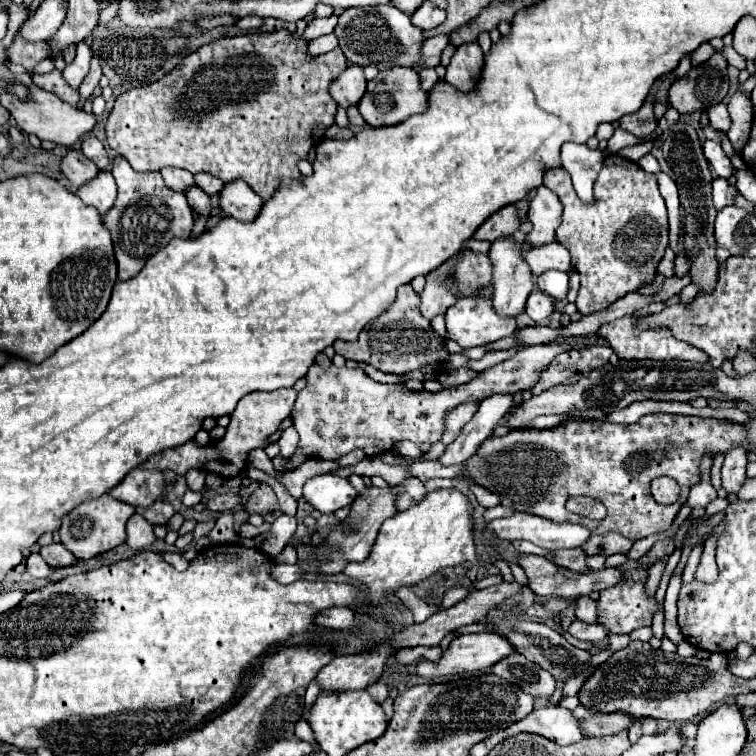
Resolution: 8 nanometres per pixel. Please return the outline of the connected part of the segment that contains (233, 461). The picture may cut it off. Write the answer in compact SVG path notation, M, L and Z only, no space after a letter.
M284 388L280 392L252 392L248 396L244 396L236 410L230 416L230 424L226 428L226 436L222 440L210 442L206 448L198 448L198 444L194 440L186 442L184 446L160 452L156 456L152 456L148 462L144 462L144 468L160 468L160 470L174 470L178 474L186 474L190 468L200 468L200 470L208 470L208 472L216 472L224 478L232 478L238 474L238 456L242 458L242 462L246 462L246 454L252 448L264 448L266 446L266 438L270 434L274 434L280 426L280 422L284 418L290 416L294 402L296 402L298 392L294 388Z

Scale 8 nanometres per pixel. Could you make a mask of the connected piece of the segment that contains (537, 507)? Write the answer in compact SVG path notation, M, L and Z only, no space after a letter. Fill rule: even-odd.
M646 414L634 424L612 424L606 420L578 420L578 422L562 422L552 430L512 430L502 438L488 438L478 448L478 452L466 462L466 474L474 482L492 490L500 496L500 504L514 508L516 512L530 512L536 516L544 516L556 522L576 522L586 526L592 534L618 532L628 540L640 540L656 532L664 532L674 522L678 510L686 504L688 492L694 484L700 482L700 460L708 456L726 454L734 446L742 446L746 452L750 450L746 426L732 420L718 418L698 418L698 416L680 416L680 414ZM658 476L668 476L678 482L680 496L678 502L670 506L660 506L652 500L650 482ZM572 496L592 496L600 500L608 508L608 516L604 520L588 520L584 516L572 514L566 510L566 500Z

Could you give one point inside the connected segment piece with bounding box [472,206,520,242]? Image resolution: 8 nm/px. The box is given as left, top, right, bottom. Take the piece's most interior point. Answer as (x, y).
(504, 222)

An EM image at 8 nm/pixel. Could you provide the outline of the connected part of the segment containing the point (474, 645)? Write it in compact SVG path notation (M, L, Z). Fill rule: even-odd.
M482 632L482 634L464 634L452 640L448 652L438 660L438 662L420 662L416 672L418 676L424 678L438 678L438 676L450 676L450 674L464 674L464 672L478 672L478 670L486 670L492 668L498 660L504 660L508 656L516 654L516 648L510 644L510 640L506 640L506 636L498 634L498 632Z

